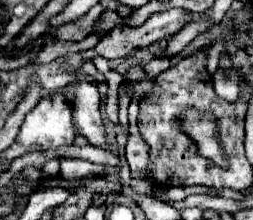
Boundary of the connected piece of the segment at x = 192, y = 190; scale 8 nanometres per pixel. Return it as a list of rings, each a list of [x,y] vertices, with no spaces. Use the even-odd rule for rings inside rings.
[[[192,186],[192,187],[173,187],[167,188],[165,190],[164,196],[170,201],[181,201],[187,196],[192,194],[210,194],[215,193],[217,195],[217,190],[213,188],[208,188],[206,186]]]

